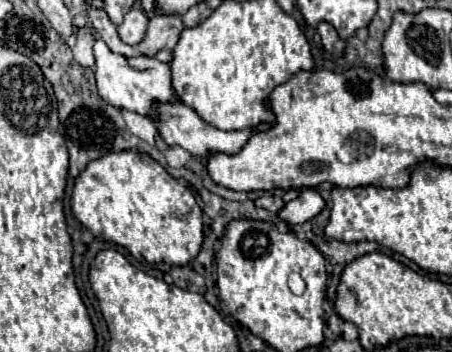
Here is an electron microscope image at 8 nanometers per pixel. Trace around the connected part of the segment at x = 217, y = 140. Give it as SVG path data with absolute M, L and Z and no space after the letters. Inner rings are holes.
M168 103L168 105L156 105L158 109L158 121L154 121L154 125L158 127L162 139L168 143L168 145L178 145L182 149L186 149L188 153L196 155L196 157L208 157L208 155L214 155L214 153L226 153L226 155L236 155L242 151L242 147L248 143L248 139L254 135L254 133L260 133L260 131L268 131L270 125L268 123L262 123L258 127L248 127L248 129L242 129L242 131L220 131L216 127L212 127L210 123L206 123L192 107L184 105L184 103Z

